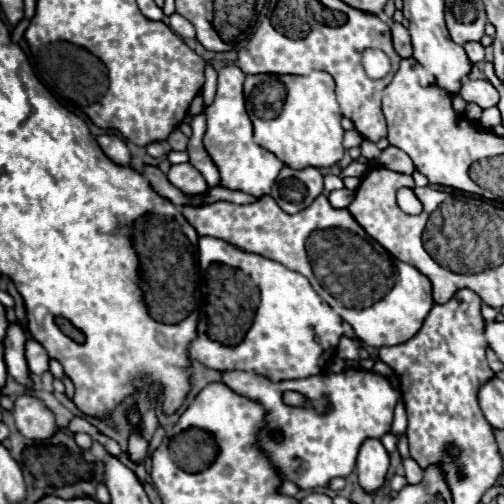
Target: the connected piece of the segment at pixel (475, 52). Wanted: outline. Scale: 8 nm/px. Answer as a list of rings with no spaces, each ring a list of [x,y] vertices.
[[[466,43],[464,51],[472,63],[480,63],[484,59],[484,47],[480,43]]]

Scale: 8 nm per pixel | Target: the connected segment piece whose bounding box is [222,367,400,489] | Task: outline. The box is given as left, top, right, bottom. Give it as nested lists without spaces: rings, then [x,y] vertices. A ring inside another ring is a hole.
[[[348,367],[342,373],[320,373],[306,379],[296,381],[268,381],[262,373],[244,373],[244,371],[226,371],[222,381],[234,389],[236,393],[256,399],[268,409],[265,415],[265,428],[258,435],[258,446],[268,453],[270,461],[276,469],[280,469],[282,477],[288,481],[294,481],[300,489],[316,489],[316,487],[328,487],[330,479],[334,477],[346,477],[356,467],[356,455],[360,445],[366,439],[380,439],[384,433],[390,433],[392,425],[392,413],[400,399],[400,393],[390,385],[390,381],[382,375],[376,375],[374,371],[366,369],[354,369]],[[284,391],[296,391],[306,397],[306,407],[290,407],[282,401]]]

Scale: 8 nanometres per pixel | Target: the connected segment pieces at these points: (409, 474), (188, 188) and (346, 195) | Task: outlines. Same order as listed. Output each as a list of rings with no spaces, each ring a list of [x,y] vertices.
[[[412,457],[404,459],[404,471],[406,471],[406,481],[408,481],[410,485],[420,483],[420,481],[422,481],[422,477],[424,477],[422,469],[418,467],[418,463],[416,463]]]
[[[190,163],[172,165],[168,171],[168,181],[172,181],[172,185],[176,185],[178,189],[182,189],[188,195],[200,195],[208,189],[200,171],[196,171]]]
[[[340,189],[340,191],[328,193],[328,201],[330,201],[330,205],[332,205],[334,209],[344,209],[344,207],[348,207],[348,205],[352,203],[352,197],[354,197],[354,193],[348,191],[348,189]]]

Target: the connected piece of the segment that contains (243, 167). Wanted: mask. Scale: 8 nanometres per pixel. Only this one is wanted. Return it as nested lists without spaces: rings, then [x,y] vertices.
[[[228,65],[218,71],[218,91],[214,103],[206,109],[206,133],[204,147],[220,171],[220,185],[226,189],[244,191],[256,199],[270,193],[274,179],[284,163],[252,141],[252,123],[244,107],[244,73],[236,65]]]

